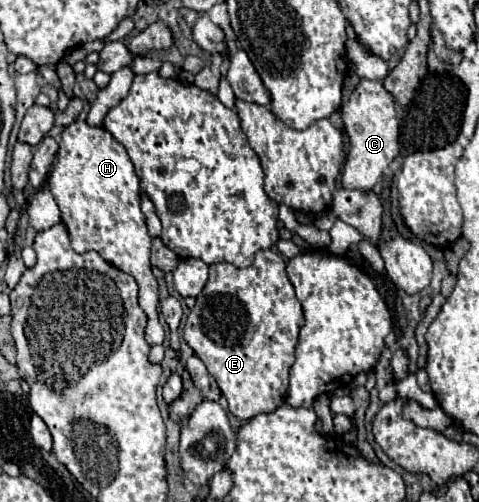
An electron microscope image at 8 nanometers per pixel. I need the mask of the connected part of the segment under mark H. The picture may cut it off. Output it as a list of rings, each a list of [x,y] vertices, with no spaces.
[[[74,122],[70,124],[64,132],[62,132],[62,142],[60,142],[60,150],[58,150],[58,158],[56,164],[50,172],[50,182],[48,188],[52,192],[52,196],[56,198],[60,210],[62,210],[62,222],[68,228],[70,234],[70,242],[72,248],[78,254],[84,252],[98,252],[106,262],[114,264],[116,268],[120,268],[122,272],[130,274],[136,278],[138,286],[140,286],[140,306],[148,316],[148,326],[146,326],[146,342],[150,346],[162,344],[164,342],[164,328],[158,322],[158,312],[156,312],[156,304],[158,304],[158,284],[156,278],[152,276],[150,270],[150,236],[146,232],[146,220],[144,214],[140,210],[140,182],[138,176],[134,172],[134,166],[124,150],[124,146],[104,128],[100,126],[88,126],[86,122]]]

